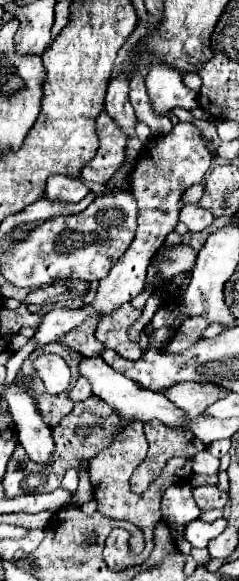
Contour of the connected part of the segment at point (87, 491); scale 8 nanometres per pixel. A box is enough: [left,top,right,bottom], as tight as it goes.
[71,463,94,507]

